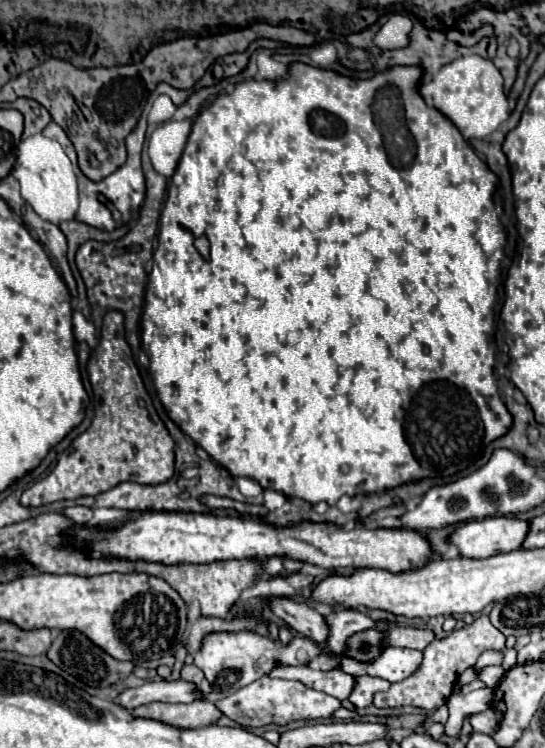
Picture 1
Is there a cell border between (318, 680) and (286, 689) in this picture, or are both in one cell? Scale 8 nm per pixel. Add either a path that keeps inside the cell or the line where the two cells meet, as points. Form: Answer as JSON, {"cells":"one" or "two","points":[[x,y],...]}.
{"cells":"two","points":[[269,675],[271,677],[283,678],[284,680],[302,682],[308,688],[330,694],[330,696],[334,696],[334,698],[338,698],[341,701]]}

